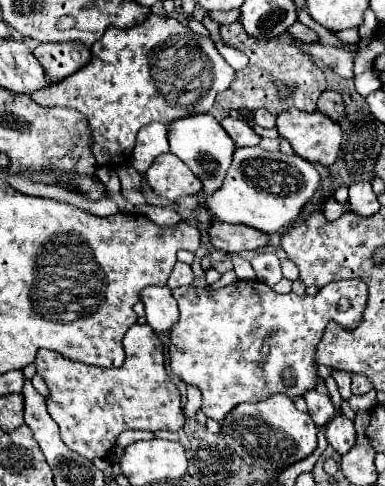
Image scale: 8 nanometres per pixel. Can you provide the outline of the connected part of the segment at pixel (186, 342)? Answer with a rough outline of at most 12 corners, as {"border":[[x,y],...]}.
{"border":[[259,280],[175,288],[171,370],[221,422],[315,388],[329,322],[361,280],[313,298]]}

